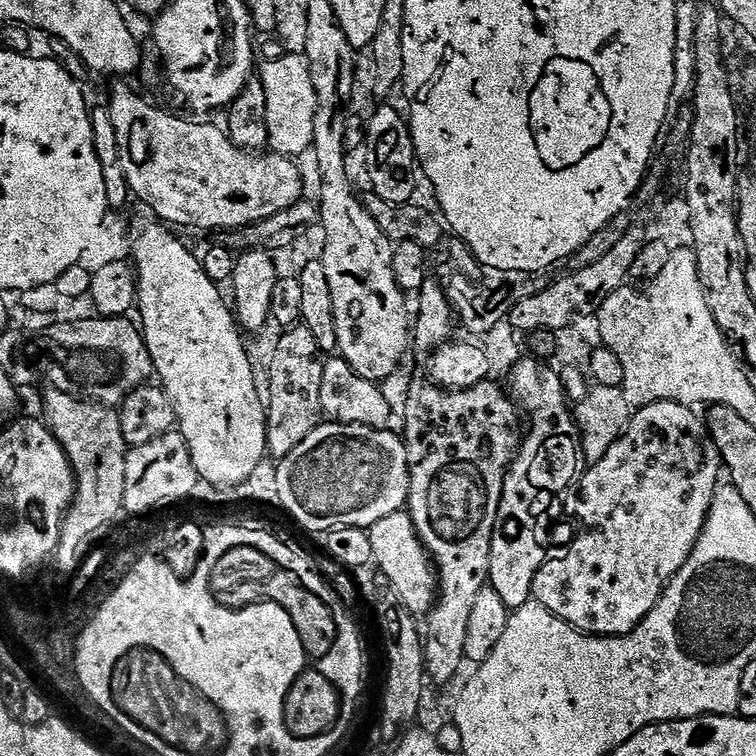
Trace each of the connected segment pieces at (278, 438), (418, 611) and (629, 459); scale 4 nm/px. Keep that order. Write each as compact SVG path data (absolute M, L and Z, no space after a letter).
M297 324L283 331L273 352L268 368L268 428L269 455L281 460L287 457L303 438L312 433L324 418L322 412L322 370L324 353L318 346L312 331L306 325Z
M404 510L386 514L386 518L374 522L367 533L373 547L375 567L380 567L379 575L384 575L392 583L390 588L395 599L404 604L414 617L427 617L438 599L438 569L424 543L420 541L411 516Z
M658 402L645 408L635 409L632 419L629 420L627 428L624 429L623 436L614 442L614 446L610 446L610 450L606 450L606 454L597 464L591 465L587 469L588 473L586 473L587 471L583 473L583 476L585 475L584 481L582 481L582 476L579 484L581 483L580 520L584 523L584 532L577 534L576 541L561 556L553 555L545 560L534 578L532 599L538 601L542 606L546 606L546 610L550 610L550 614L562 618L562 622L566 622L572 628L586 632L590 636L625 636L633 632L644 621L646 614L650 614L650 610L654 610L654 606L659 602L660 595L664 593L666 586L678 574L678 570L682 570L682 566L686 566L686 562L702 534L708 512L712 509L712 499L716 489L722 484L722 480L720 480L720 472L722 474L720 451L712 441L701 413L696 412L699 411L695 407L678 402Z

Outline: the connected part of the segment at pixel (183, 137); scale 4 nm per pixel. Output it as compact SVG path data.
M120 88L112 96L112 101L106 104L110 119L114 124L114 131L117 135L118 154L121 156L122 170L125 171L126 182L129 184L131 195L142 203L149 204L158 215L161 221L169 225L181 224L184 228L201 228L204 232L221 232L227 234L237 228L244 228L247 224L257 224L260 220L270 218L290 206L294 206L305 195L304 180L300 177L300 168L295 159L287 156L277 156L275 154L253 154L251 151L234 146L234 142L228 137L227 131L223 127L215 128L212 124L195 124L192 120L183 120L180 116L171 116L168 112L163 112L160 108L155 108L152 104L147 104L136 92L131 92L128 88Z

